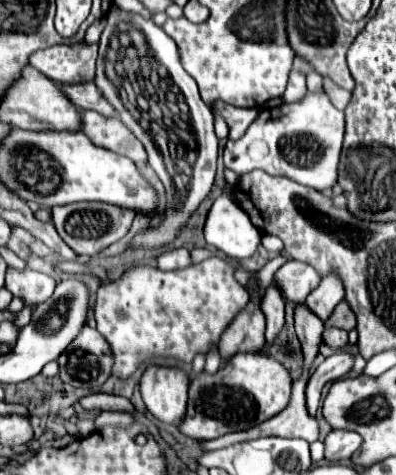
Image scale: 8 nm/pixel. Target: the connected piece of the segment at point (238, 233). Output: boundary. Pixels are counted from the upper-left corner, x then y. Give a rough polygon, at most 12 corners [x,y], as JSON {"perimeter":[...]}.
{"perimeter":[[223,193],[211,205],[205,241],[227,257],[261,243],[249,215]]}

